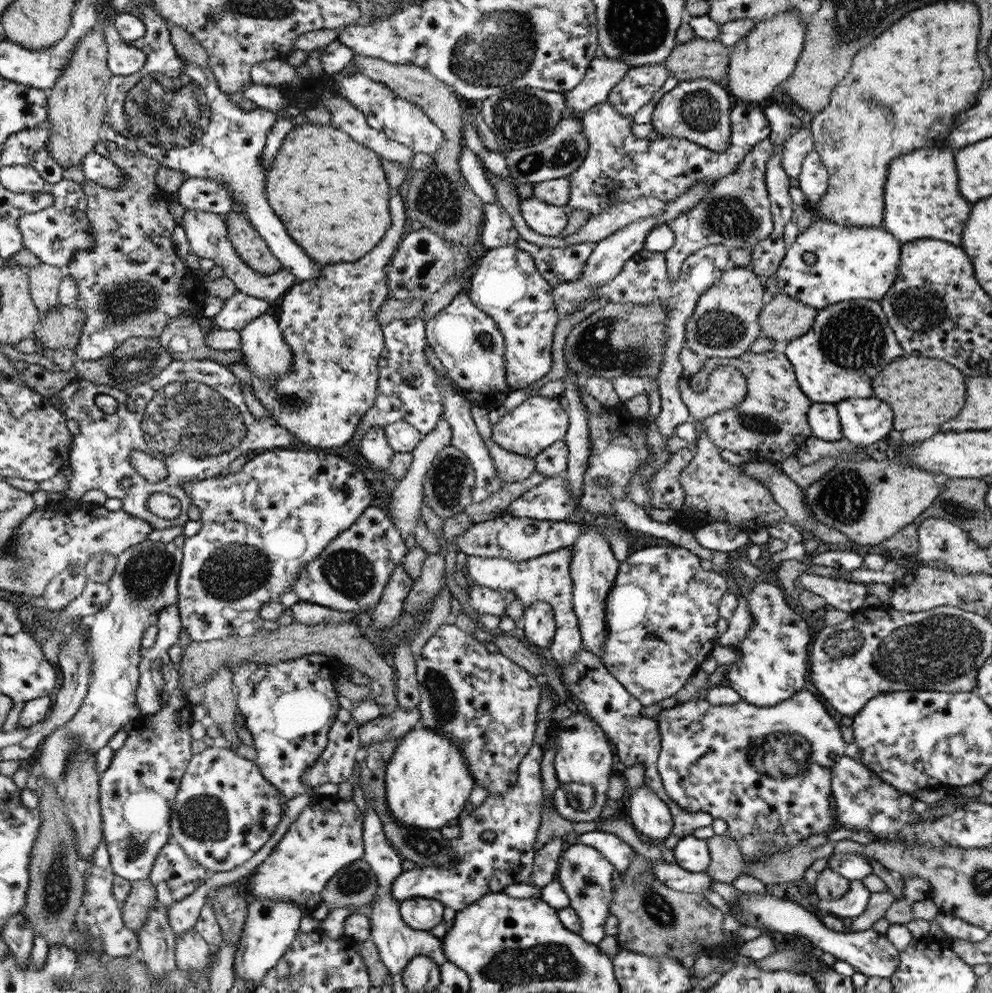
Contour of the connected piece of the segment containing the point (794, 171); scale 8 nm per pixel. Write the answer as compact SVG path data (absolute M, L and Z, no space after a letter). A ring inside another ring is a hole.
M801 128L791 138L785 140L783 144L783 160L784 166L790 168L792 176L796 177L801 171L803 160L806 155L815 151L814 135L810 129Z

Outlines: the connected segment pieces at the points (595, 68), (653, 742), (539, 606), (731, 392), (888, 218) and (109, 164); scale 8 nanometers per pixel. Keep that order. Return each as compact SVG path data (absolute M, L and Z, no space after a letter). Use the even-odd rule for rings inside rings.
M596 57L588 67L587 75L576 88L564 94L568 111L580 117L595 104L607 102L610 91L624 78L629 66L620 59Z
M581 647L577 652L577 660L569 663L568 666L561 666L560 674L564 686L568 689L574 704L580 706L580 709L588 713L588 717L599 726L606 734L609 742L614 743L615 751L618 754L620 762L628 767L644 765L644 785L652 788L656 796L660 798L671 810L674 826L671 834L678 838L690 836L696 828L710 826L713 816L708 812L690 812L678 807L674 801L668 797L662 785L660 769L657 759L661 750L661 735L656 720L643 717L641 715L641 702L632 696L627 689L620 684L605 667L601 659L592 654L589 650Z
M543 600L535 602L525 609L523 616L523 640L537 648L549 649L555 637L555 620L551 606Z
M718 366L718 369L710 373L708 387L704 392L697 393L685 378L678 381L678 388L681 401L688 407L691 424L694 424L742 402L748 383L734 366Z
M936 146L913 150L893 158L888 165L883 190L883 229L892 234L898 243L922 238L944 240L960 244L970 206L960 196L954 150Z
M96 151L85 154L81 167L85 178L97 182L97 185L113 188L119 187L125 176L119 166L116 166L108 157L104 157Z

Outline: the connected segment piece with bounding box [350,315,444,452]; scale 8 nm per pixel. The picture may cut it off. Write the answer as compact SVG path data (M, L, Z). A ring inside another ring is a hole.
M419 315L412 319L394 320L383 328L385 345L378 359L377 397L374 406L362 417L350 441L355 452L361 450L361 440L371 426L385 427L396 421L406 421L425 435L432 432L443 417L443 391L432 372L432 365L424 355L424 346L427 345L425 326L426 322Z

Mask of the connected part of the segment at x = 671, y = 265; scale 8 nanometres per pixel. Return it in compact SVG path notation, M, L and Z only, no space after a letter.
M771 138L755 144L739 162L737 170L715 182L715 185L690 210L669 220L667 225L674 233L675 244L663 254L668 277L678 281L680 268L688 257L710 245L724 245L728 250L751 249L760 240L768 239L773 229L771 202L767 193L766 165L775 153Z

